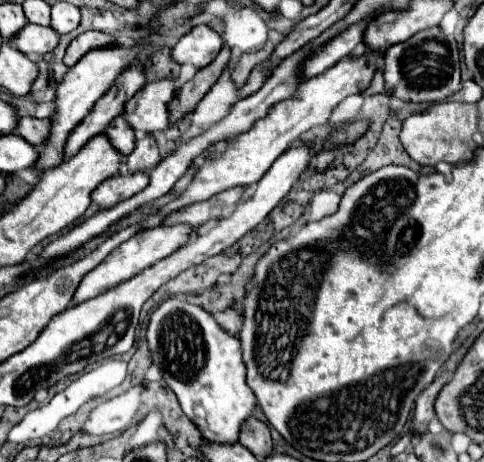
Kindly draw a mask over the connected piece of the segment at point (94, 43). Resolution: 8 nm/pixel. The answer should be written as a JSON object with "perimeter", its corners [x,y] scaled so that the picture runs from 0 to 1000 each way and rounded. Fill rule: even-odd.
{"perimeter":[[[171,69],[163,74],[143,100],[138,100],[138,113],[134,113],[134,126],[130,126],[130,139],[134,143],[155,143],[159,130],[184,113],[184,104],[205,104],[209,95],[233,95],[233,82],[213,74],[213,69]]]}

